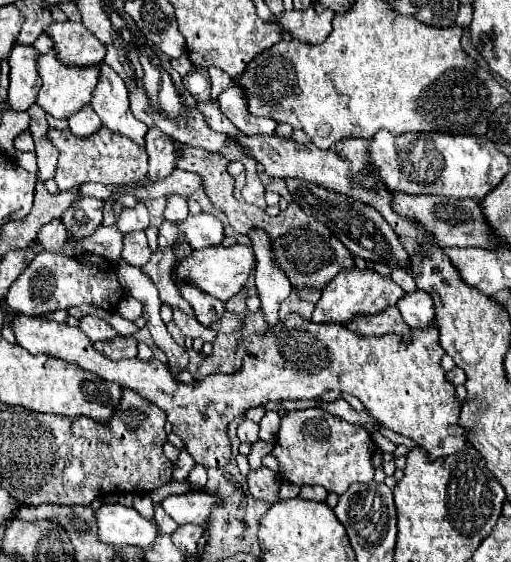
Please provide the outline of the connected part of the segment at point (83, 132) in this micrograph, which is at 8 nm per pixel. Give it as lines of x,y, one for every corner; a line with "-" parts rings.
86,104
86,106
82,106
76,114
72,114
72,116
68,118
68,124
70,124
72,134
76,134
76,136
90,136
90,134
94,134
98,128
102,128
102,122
100,122
98,114
94,112
92,104

